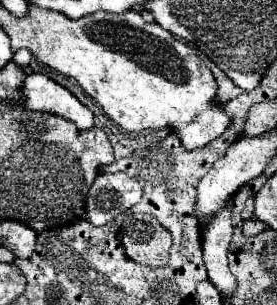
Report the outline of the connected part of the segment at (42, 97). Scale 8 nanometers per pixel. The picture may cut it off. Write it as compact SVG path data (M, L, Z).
M31 73L23 85L25 105L31 111L49 111L73 121L81 129L93 125L93 113L69 89L49 79L45 73Z

